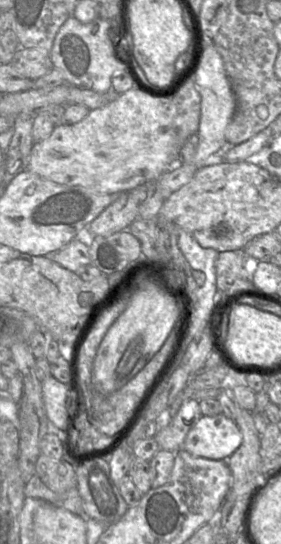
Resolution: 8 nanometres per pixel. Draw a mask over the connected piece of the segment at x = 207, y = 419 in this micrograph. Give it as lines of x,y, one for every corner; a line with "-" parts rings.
221,413
202,415
187,433
183,449
197,457
227,461
241,443
238,425

